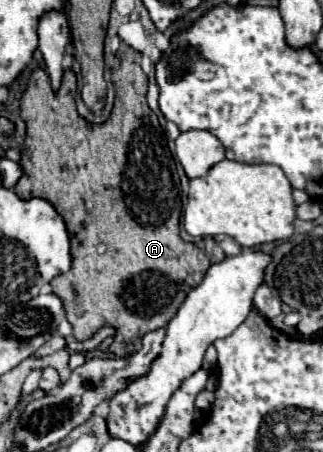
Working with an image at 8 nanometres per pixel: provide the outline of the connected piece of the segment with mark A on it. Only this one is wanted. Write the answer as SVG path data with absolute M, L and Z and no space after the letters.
M116 58L112 84L116 88L116 100L110 118L104 124L88 124L76 112L74 72L64 72L62 86L54 94L46 70L34 68L20 98L20 116L26 122L26 144L20 156L22 178L16 184L16 194L20 198L40 196L52 202L72 234L72 268L56 276L50 284L54 294L64 302L66 318L74 328L76 340L90 338L102 326L114 326L116 336L110 350L122 358L142 348L140 340L144 334L168 324L186 300L186 294L202 282L208 266L222 261L225 254L211 237L198 244L180 238L180 178L164 130L156 116L152 120L152 110L146 104L148 80L140 70L140 62L122 62Z

